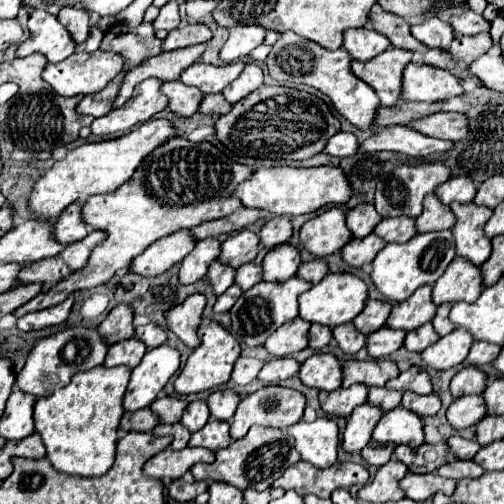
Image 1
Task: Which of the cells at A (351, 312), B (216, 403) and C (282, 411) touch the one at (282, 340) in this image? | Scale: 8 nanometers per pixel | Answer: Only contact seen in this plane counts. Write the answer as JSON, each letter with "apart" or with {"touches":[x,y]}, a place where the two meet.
{"A":{"touches":[304,319]},"B":"apart","C":"apart"}

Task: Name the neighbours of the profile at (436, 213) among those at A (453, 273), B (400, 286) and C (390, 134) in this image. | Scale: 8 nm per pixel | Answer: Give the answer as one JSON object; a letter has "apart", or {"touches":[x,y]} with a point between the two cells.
{"A":"apart","B":{"touches":[433,231]},"C":"apart"}

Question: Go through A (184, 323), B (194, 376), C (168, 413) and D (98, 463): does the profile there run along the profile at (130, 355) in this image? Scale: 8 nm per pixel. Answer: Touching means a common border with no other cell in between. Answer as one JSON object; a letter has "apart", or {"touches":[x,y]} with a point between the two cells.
{"A":"apart","B":"apart","C":"apart","D":{"touches":[117,365]}}

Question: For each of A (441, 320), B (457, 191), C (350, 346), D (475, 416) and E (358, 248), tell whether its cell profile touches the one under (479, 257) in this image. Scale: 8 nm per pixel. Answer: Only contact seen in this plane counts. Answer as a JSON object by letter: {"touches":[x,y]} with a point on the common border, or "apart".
{"A":"apart","B":{"touches":[460,202]},"C":"apart","D":"apart","E":"apart"}

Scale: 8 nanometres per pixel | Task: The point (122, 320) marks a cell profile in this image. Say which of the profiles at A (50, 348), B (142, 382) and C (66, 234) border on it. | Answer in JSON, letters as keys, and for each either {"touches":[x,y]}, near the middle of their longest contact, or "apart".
{"A":{"touches":[100,337]},"B":"apart","C":"apart"}

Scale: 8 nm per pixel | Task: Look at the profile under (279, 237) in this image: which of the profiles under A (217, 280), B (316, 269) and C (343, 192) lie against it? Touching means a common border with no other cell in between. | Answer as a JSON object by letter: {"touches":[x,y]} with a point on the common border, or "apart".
{"A":"apart","B":"apart","C":{"touches":[281,215]}}

